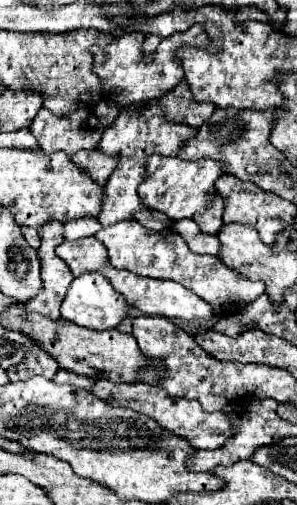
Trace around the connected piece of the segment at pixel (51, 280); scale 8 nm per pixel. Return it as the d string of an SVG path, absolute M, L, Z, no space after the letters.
M63 224L41 226L41 246L39 246L39 260L41 260L41 280L43 290L25 304L27 312L37 312L49 320L59 320L59 306L65 298L65 292L73 280L71 270L67 264L55 254L55 246L63 240Z

